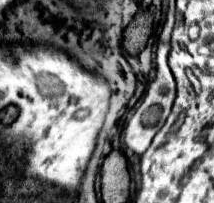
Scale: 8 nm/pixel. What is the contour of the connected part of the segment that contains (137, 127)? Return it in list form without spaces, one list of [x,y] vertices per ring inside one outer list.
[[[172,19],[166,21],[160,37],[158,37],[158,49],[156,49],[156,77],[154,81],[148,85],[146,89],[146,95],[140,103],[140,107],[134,111],[134,115],[128,119],[128,123],[124,125],[124,143],[128,149],[132,149],[134,153],[142,155],[150,143],[152,143],[152,137],[158,133],[158,129],[164,125],[166,117],[170,115],[170,109],[172,109],[172,101],[176,97],[176,83],[174,83],[174,77],[172,77],[172,71],[168,67],[168,53],[170,53],[170,33],[172,33]]]

